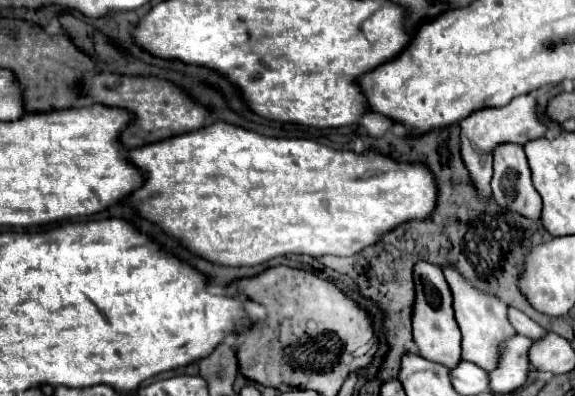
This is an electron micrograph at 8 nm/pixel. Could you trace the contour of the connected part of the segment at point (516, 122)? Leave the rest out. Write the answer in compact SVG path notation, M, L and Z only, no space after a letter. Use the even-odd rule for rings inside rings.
M521 95L515 97L509 105L499 107L499 109L481 109L471 113L467 119L461 123L461 155L463 155L463 165L469 171L471 183L475 185L475 191L479 199L489 199L491 195L491 163L493 163L493 149L501 143L515 143L515 145L525 145L527 141L539 139L547 133L547 127L539 123L535 115L535 97L531 95Z

